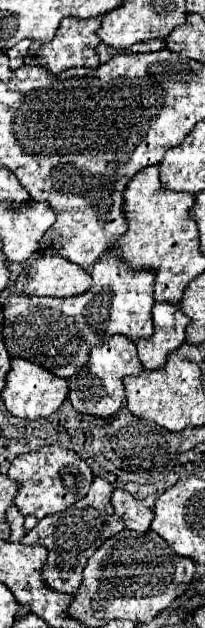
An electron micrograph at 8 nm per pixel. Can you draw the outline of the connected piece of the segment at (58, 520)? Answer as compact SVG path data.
M96 478L90 486L90 492L86 498L82 498L78 504L70 506L64 512L50 514L42 518L22 540L26 546L40 544L48 550L48 560L42 568L42 582L56 590L64 592L70 596L76 596L80 580L82 580L82 570L86 560L100 548L102 540L110 538L114 532L122 532L126 526L122 526L120 518L114 518L114 512L110 510L110 494L114 492L114 486L108 484L104 478Z

